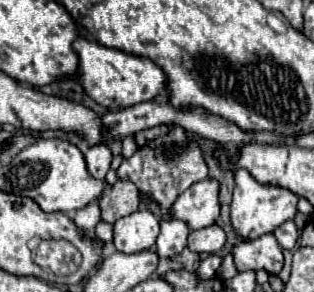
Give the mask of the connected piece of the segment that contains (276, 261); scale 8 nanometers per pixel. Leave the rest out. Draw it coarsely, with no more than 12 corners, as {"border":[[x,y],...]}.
{"border":[[273,234],[233,248],[237,272],[279,274],[283,248]]}

